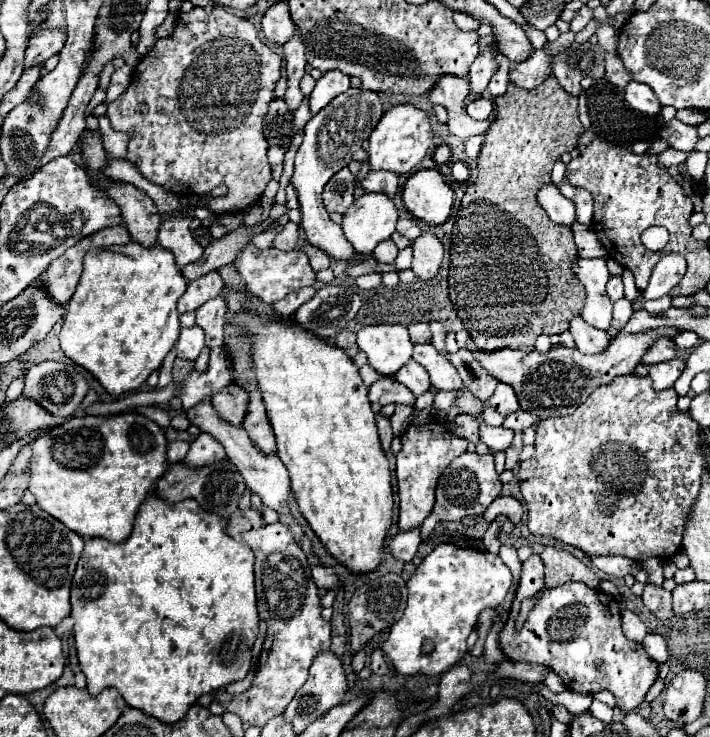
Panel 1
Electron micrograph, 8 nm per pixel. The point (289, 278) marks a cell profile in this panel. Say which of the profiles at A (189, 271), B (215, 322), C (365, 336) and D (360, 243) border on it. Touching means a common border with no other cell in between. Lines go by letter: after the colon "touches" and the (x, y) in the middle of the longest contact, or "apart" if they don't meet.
A: touches (239, 251)
B: apart
C: apart
D: apart

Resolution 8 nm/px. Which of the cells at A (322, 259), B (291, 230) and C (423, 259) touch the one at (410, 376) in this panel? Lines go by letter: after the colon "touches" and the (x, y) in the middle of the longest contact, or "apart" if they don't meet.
A: apart
B: apart
C: apart

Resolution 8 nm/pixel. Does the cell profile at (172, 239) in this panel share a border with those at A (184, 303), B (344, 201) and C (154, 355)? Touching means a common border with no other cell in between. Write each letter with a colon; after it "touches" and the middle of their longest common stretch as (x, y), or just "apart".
A: apart
B: apart
C: touches (171, 253)

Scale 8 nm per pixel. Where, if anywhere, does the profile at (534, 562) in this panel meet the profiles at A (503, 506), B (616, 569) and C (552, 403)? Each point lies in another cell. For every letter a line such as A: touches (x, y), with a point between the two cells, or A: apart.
A: apart
B: apart
C: apart

